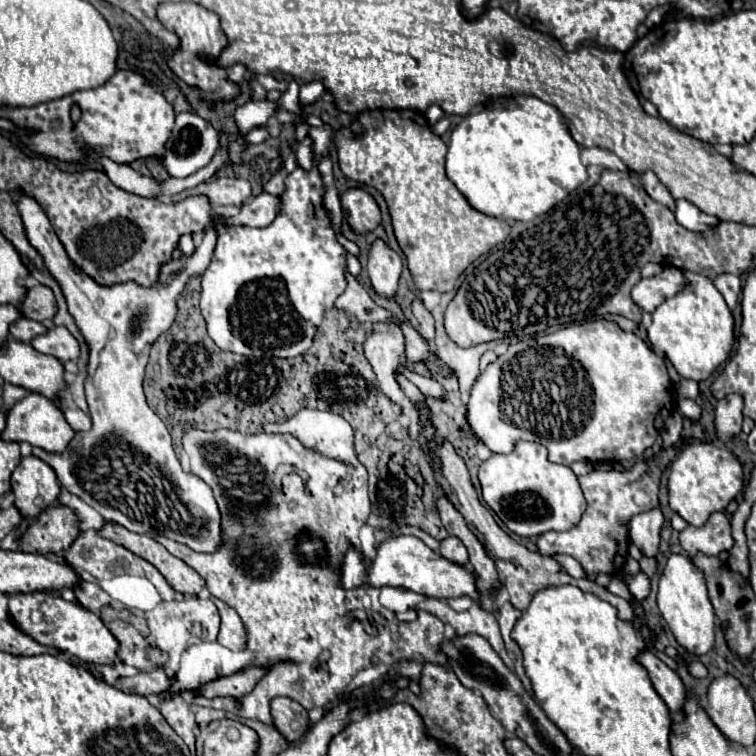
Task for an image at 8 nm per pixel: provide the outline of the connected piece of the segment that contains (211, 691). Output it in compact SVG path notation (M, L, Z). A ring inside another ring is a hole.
M247 667L245 671L233 673L233 677L211 681L209 685L201 689L201 695L205 697L243 697L255 687L255 683L261 679L263 673L265 673L263 669Z

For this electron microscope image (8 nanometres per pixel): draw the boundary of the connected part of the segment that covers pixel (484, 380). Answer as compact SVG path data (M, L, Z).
M599 319L509 345L507 353L489 363L471 389L467 423L493 453L511 453L517 441L535 441L547 447L549 461L561 465L575 461L629 461L641 457L653 445L665 419L673 413L675 393L669 383L663 359L643 339L623 331L615 321Z

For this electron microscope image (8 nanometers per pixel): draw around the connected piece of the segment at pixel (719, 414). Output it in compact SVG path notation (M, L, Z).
M737 393L725 395L717 402L714 422L719 439L729 441L733 435L741 431L741 421L743 421L741 411L743 411L743 397Z

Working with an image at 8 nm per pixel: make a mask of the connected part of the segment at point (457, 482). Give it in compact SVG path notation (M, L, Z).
M437 443L437 449L441 449L441 465L443 465L443 471L441 471L441 477L435 477L437 479L437 485L441 487L441 491L457 505L457 509L463 513L465 521L469 523L469 527L479 533L489 557L493 557L495 565L497 565L497 573L499 577L503 579L505 583L505 589L509 593L509 601L515 609L519 611L525 611L533 599L533 595L539 591L539 589L547 589L547 587L553 587L553 585L565 585L565 583L571 583L571 585L577 585L579 583L593 583L589 579L573 579L571 575L567 575L559 563L551 557L545 557L541 553L531 553L527 547L515 543L497 523L495 519L489 515L489 511L481 505L475 489L473 489L473 483L469 479L469 471L463 463L463 459L453 451L453 447L449 443Z

